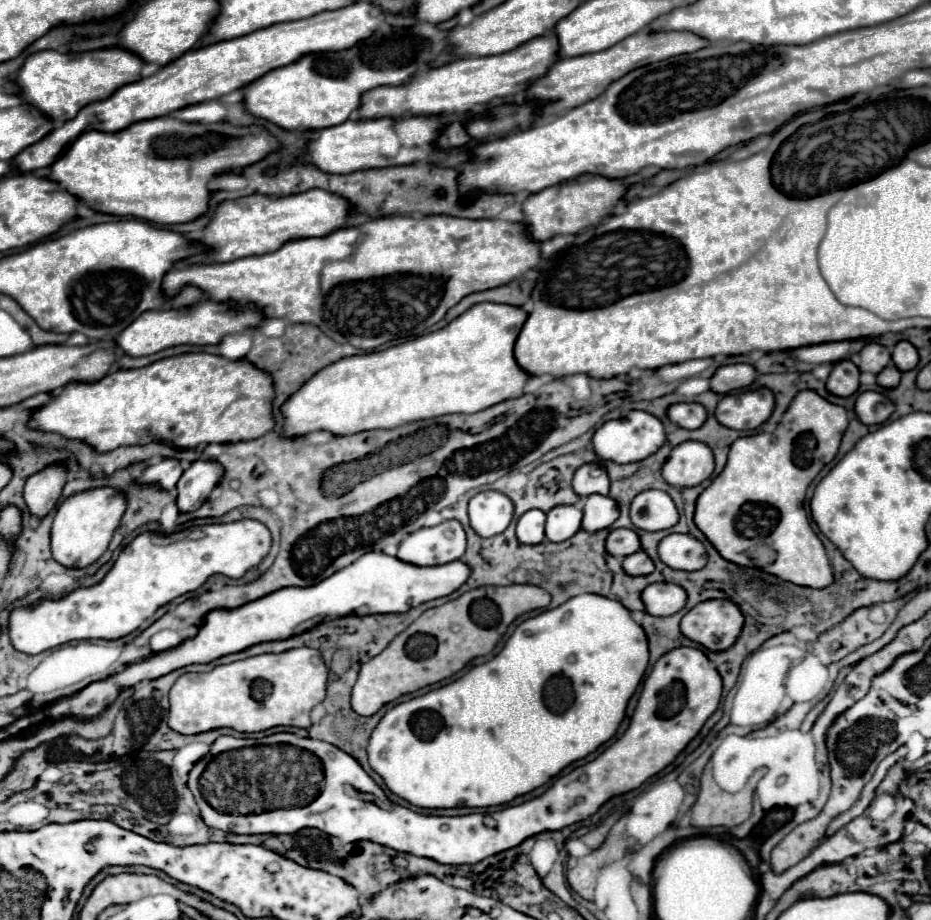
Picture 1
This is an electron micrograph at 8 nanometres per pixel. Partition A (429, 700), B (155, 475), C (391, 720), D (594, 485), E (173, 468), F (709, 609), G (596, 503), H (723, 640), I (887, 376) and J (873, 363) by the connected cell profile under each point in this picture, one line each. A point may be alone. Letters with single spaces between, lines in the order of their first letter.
A C
B E
D
F H
G
I
J

